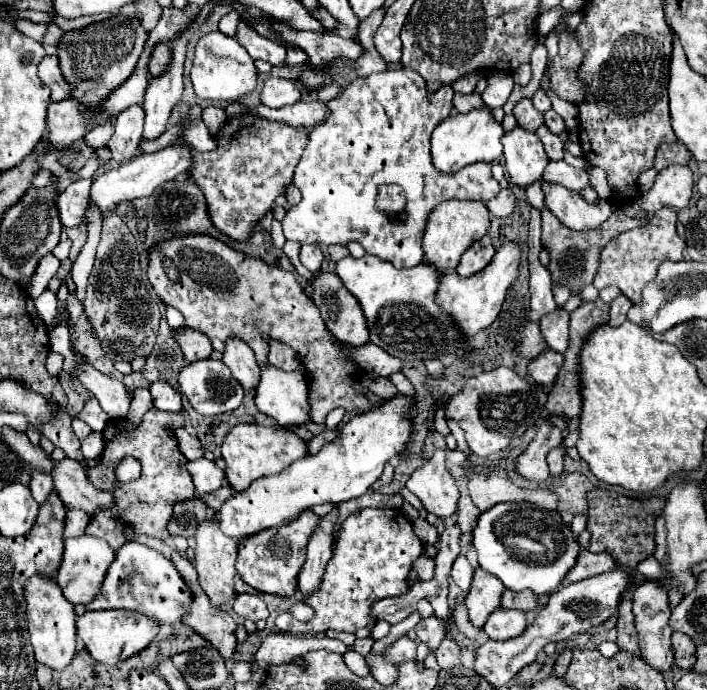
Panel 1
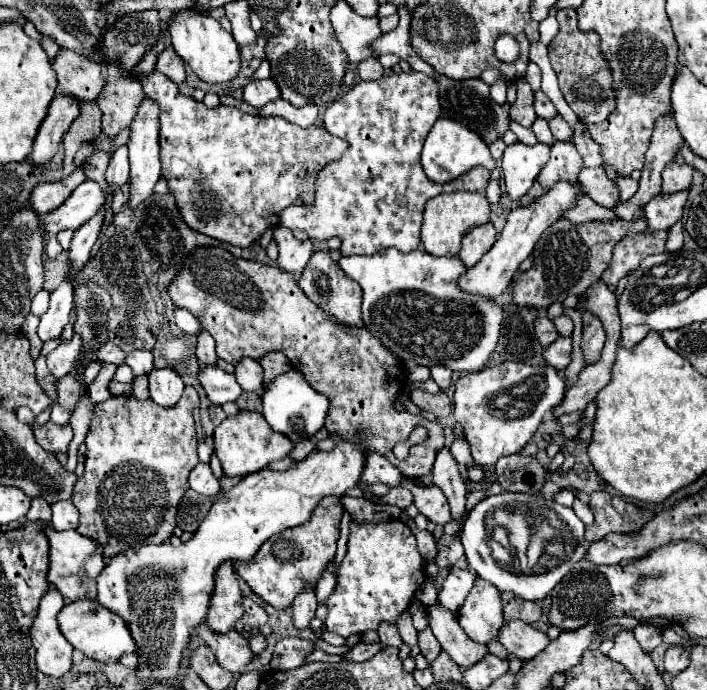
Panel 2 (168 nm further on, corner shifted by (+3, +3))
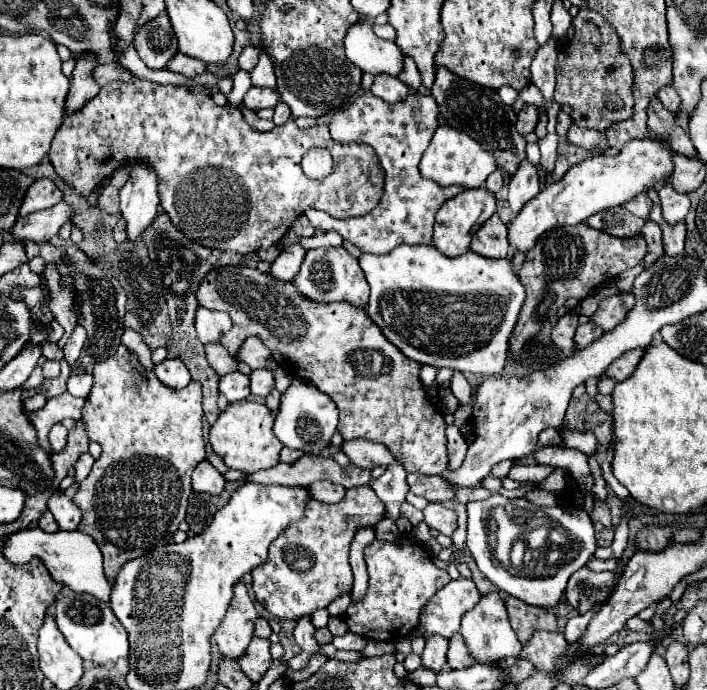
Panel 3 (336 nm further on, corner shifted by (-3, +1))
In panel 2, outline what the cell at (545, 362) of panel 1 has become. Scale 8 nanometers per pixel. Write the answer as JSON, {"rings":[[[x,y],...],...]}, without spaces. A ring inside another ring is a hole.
{"rings":[[[558,338],[542,352],[542,358],[546,360],[548,366],[556,368],[558,372],[564,372],[566,366],[570,364],[570,354],[572,354],[572,338]]]}

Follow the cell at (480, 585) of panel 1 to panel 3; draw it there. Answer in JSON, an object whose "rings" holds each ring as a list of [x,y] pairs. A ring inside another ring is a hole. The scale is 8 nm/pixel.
{"rings":[[[498,592],[486,594],[480,598],[480,602],[464,614],[462,626],[460,626],[460,636],[464,638],[464,644],[468,648],[468,654],[478,662],[478,664],[498,664],[500,660],[508,656],[518,656],[522,650],[522,644],[518,642],[506,614],[506,604],[498,596]]]}

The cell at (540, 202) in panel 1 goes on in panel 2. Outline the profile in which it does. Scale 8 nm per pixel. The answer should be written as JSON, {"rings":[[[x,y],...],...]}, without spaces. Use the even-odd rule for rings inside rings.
{"rings":[[[578,196],[574,208],[568,208],[568,212],[564,212],[564,216],[576,224],[588,222],[588,220],[614,220],[616,218],[616,214],[612,210],[596,204],[588,196]]]}

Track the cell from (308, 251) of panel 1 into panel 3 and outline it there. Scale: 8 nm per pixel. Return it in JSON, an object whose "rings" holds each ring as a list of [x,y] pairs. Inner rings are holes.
{"rings":[[[292,244],[292,246],[286,246],[282,250],[282,254],[270,264],[270,274],[282,282],[290,282],[298,270],[300,270],[300,264],[302,264],[302,258],[304,258],[306,250],[298,244]]]}

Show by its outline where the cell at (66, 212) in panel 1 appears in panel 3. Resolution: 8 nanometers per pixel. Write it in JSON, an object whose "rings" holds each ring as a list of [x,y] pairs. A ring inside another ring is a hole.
{"rings":[[[38,178],[26,190],[26,198],[22,200],[20,206],[20,216],[26,218],[36,210],[44,210],[58,204],[60,200],[62,200],[62,192],[56,188],[56,184],[48,178]]]}

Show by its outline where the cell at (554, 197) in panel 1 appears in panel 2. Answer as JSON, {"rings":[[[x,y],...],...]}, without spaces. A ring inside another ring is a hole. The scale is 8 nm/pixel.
{"rings":[[[554,142],[550,160],[542,168],[538,182],[544,190],[552,188],[556,182],[570,182],[572,184],[572,180],[576,180],[582,166],[584,166],[582,156],[578,154],[578,150],[572,142]]]}

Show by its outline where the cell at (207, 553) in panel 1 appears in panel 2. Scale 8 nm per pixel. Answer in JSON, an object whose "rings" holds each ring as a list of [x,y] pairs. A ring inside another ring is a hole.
{"rings":[[[232,562],[216,568],[216,588],[208,602],[206,622],[214,632],[228,632],[234,622],[242,616],[242,594],[234,574]]]}

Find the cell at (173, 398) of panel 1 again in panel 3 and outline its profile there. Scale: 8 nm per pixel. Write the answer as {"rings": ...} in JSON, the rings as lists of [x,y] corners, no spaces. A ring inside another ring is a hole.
{"rings":[[[168,358],[156,364],[154,372],[160,378],[160,382],[170,388],[184,388],[186,382],[190,382],[190,372],[180,358]]]}

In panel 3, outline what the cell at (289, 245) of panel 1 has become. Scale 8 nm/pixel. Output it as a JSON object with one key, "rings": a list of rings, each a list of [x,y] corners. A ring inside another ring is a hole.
{"rings":[[[300,214],[300,216],[294,220],[292,230],[294,230],[296,234],[300,234],[300,236],[312,236],[312,234],[316,234],[316,230],[314,230],[314,226],[310,226],[306,214]]]}

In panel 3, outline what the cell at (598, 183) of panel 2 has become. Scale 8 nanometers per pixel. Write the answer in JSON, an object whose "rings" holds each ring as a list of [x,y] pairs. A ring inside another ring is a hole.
{"rings":[[[640,194],[640,196],[632,198],[628,204],[624,204],[624,208],[626,208],[628,212],[632,212],[634,216],[640,216],[640,218],[646,218],[646,216],[650,214],[652,206],[654,206],[654,202],[650,200],[648,194]]]}

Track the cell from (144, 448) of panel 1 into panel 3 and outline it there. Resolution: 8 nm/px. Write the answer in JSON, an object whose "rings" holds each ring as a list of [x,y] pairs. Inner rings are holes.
{"rings":[[[118,346],[110,358],[96,362],[92,376],[94,386],[82,408],[82,420],[88,438],[102,446],[102,454],[94,462],[88,478],[80,482],[74,504],[82,510],[78,530],[96,540],[104,556],[104,574],[108,582],[114,584],[122,564],[148,554],[156,546],[170,544],[178,524],[186,516],[192,494],[192,472],[206,456],[202,438],[202,388],[200,382],[194,380],[182,390],[162,386],[154,370],[146,370],[126,346]]]}

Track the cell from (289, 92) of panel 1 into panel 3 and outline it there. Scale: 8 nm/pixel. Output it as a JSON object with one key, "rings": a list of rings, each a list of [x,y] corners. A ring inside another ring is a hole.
{"rings":[[[252,86],[242,100],[242,106],[248,110],[260,110],[260,108],[274,108],[278,102],[278,92],[270,90],[270,88],[256,88]]]}

